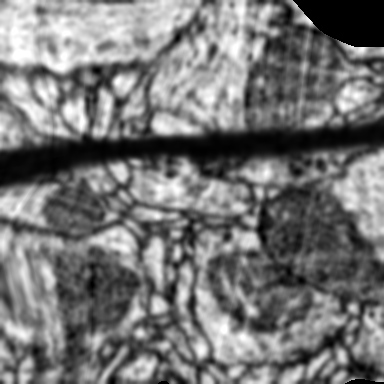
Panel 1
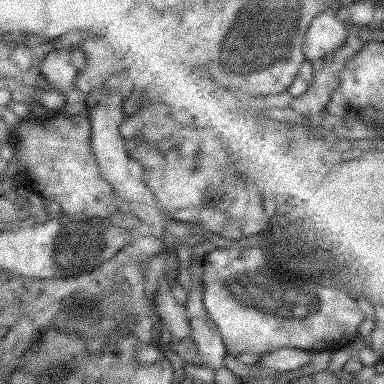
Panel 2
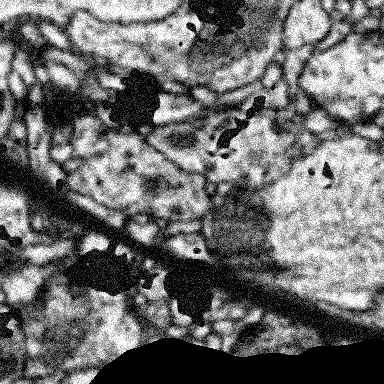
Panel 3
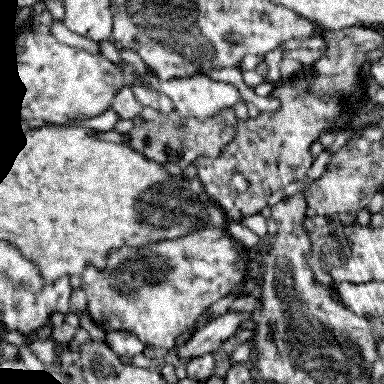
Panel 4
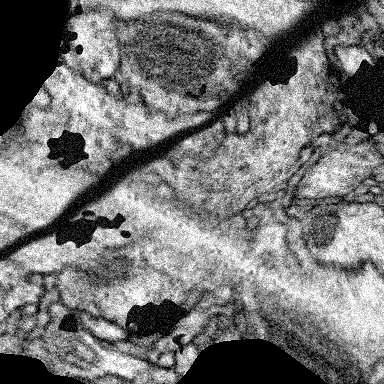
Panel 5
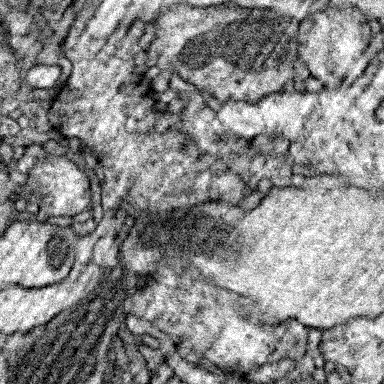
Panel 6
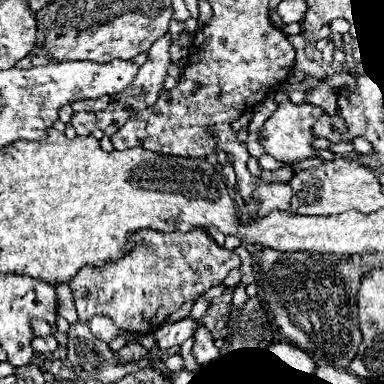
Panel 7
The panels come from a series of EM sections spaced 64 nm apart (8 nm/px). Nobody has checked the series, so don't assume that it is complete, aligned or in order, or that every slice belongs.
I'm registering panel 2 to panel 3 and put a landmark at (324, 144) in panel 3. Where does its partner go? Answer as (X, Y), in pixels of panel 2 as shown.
(365, 151)

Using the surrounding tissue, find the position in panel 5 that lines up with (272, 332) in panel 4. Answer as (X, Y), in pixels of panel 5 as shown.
(255, 324)

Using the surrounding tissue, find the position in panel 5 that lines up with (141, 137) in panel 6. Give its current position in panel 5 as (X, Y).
(259, 143)

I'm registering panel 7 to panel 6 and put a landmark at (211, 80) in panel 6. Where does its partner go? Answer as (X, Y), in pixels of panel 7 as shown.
(140, 32)

